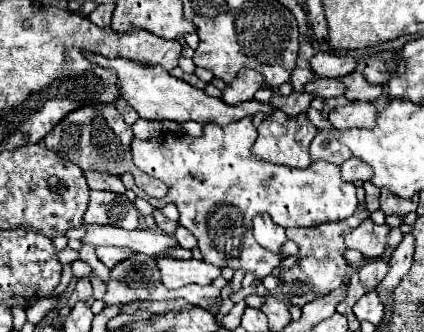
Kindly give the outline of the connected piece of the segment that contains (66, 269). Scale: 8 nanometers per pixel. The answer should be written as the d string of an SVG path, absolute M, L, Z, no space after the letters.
M68 264L63 267L60 283L52 293L51 297L57 297L59 294L62 294L70 283L72 277L71 264Z

